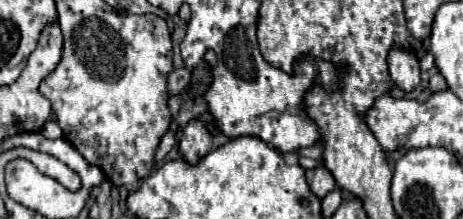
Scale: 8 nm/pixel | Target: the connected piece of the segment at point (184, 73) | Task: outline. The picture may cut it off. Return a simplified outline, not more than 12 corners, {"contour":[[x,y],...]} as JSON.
{"contour":[[176,68],[168,76],[168,94],[176,96],[190,84],[190,70]]}

